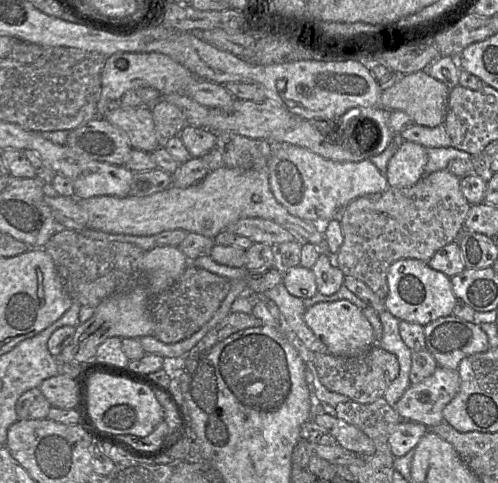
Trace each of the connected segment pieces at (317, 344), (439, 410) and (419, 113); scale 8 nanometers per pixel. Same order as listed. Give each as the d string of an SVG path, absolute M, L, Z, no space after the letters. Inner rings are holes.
M283 282L265 291L263 295L276 304L289 327L309 350L320 354L328 353L327 346L304 322L305 305L303 299L292 296Z
M438 367L436 371L417 384L410 384L404 395L395 405L403 421L412 421L433 427L443 422L443 409L457 395L460 389L460 375L457 370Z
M416 71L403 78L388 89L382 89L379 106L389 111L406 112L415 124L435 127L444 123L447 113L450 89L443 82L433 78L426 71Z

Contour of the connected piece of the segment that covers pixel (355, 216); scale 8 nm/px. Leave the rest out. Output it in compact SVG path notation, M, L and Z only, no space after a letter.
M447 169L424 175L416 184L410 187L389 187L382 193L359 197L353 200L337 217L342 227L343 244L333 257L335 265L342 271L344 276L351 276L364 282L379 298L384 300L388 295L387 271L389 266L400 259L418 259L428 262L439 249L456 239L458 233L463 229L470 208L471 205L460 189L460 178L450 173Z

